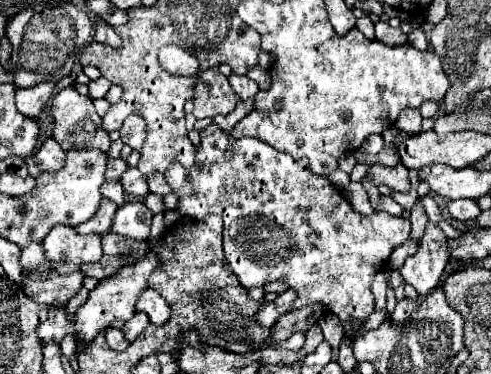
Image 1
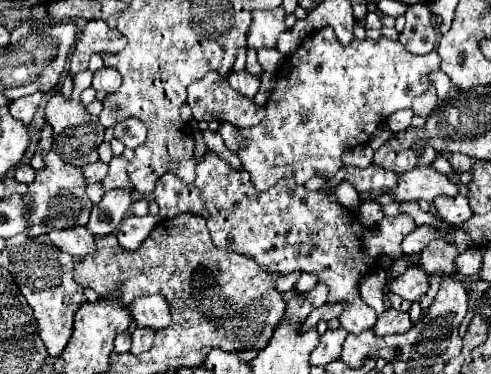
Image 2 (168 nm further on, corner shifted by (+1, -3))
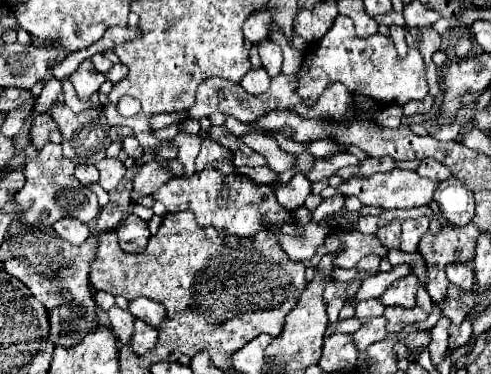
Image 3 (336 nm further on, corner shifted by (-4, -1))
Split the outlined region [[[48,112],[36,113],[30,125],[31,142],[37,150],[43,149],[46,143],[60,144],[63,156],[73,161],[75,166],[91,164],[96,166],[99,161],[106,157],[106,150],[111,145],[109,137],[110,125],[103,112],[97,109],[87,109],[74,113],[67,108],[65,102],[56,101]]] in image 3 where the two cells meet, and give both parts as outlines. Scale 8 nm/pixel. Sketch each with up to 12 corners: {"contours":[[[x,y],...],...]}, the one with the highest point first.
{"contours":[[[56,100],[48,112],[63,156],[96,166],[112,143],[103,112],[74,113]],[[49,112],[36,113],[29,128],[37,150],[60,144],[58,126]]]}

